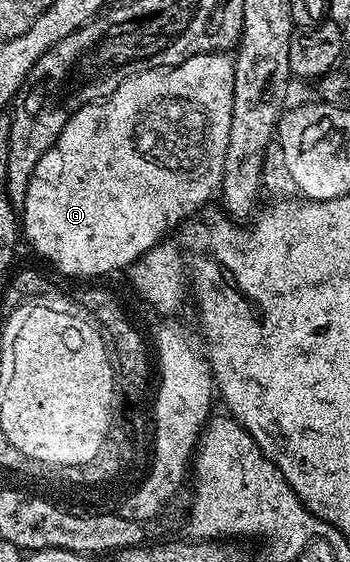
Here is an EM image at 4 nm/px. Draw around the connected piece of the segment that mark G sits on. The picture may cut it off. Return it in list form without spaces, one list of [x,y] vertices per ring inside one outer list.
[[[229,52],[220,53],[197,53],[188,58],[184,63],[179,65],[171,65],[169,69],[149,69],[143,73],[137,73],[134,77],[129,77],[124,83],[120,83],[120,87],[116,87],[116,91],[111,93],[109,97],[103,97],[102,100],[94,102],[92,105],[86,105],[80,111],[76,111],[68,119],[68,123],[64,127],[64,131],[60,131],[60,135],[56,139],[56,143],[47,151],[40,159],[40,163],[36,163],[36,167],[30,176],[28,182],[28,191],[24,195],[24,203],[20,206],[20,233],[26,239],[27,243],[43,257],[50,265],[55,265],[60,272],[66,277],[102,277],[105,273],[114,273],[117,269],[125,270],[134,264],[140,257],[146,256],[159,241],[167,236],[169,225],[177,226],[183,219],[189,218],[196,209],[200,208],[210,196],[219,192],[222,184],[222,172],[224,171],[224,159],[228,155],[228,135],[232,127],[232,103],[234,102],[234,58]]]

